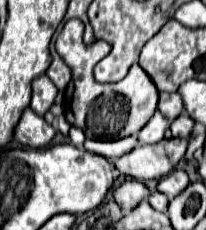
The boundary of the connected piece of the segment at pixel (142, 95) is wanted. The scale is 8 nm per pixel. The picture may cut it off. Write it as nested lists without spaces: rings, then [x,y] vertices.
[[[70,19],[62,33],[58,35],[56,39],[56,51],[62,55],[62,59],[70,65],[72,69],[72,81],[68,83],[66,87],[66,93],[64,93],[64,115],[66,115],[66,121],[74,127],[80,127],[86,135],[86,139],[122,139],[122,137],[128,137],[128,135],[136,135],[148,121],[150,117],[154,115],[156,111],[156,105],[158,105],[158,89],[154,87],[152,79],[146,75],[146,71],[140,67],[140,65],[132,65],[128,75],[118,81],[118,83],[98,83],[94,79],[94,65],[104,59],[111,51],[111,45],[104,43],[104,41],[94,41],[92,45],[84,45],[82,41],[82,35],[76,33],[74,29],[84,29],[84,23],[80,19]]]

